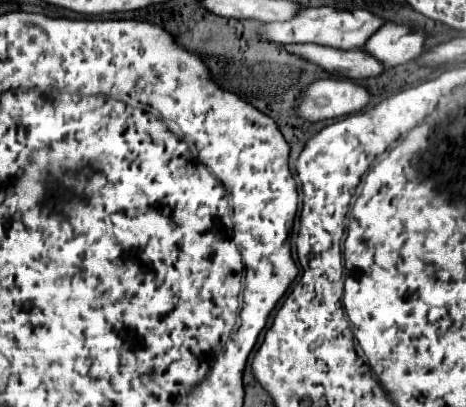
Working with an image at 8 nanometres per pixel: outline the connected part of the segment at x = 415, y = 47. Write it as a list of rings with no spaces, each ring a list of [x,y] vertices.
[[[387,23],[365,43],[365,51],[377,57],[387,67],[403,65],[423,53],[427,41],[425,31],[413,31],[407,25]]]

